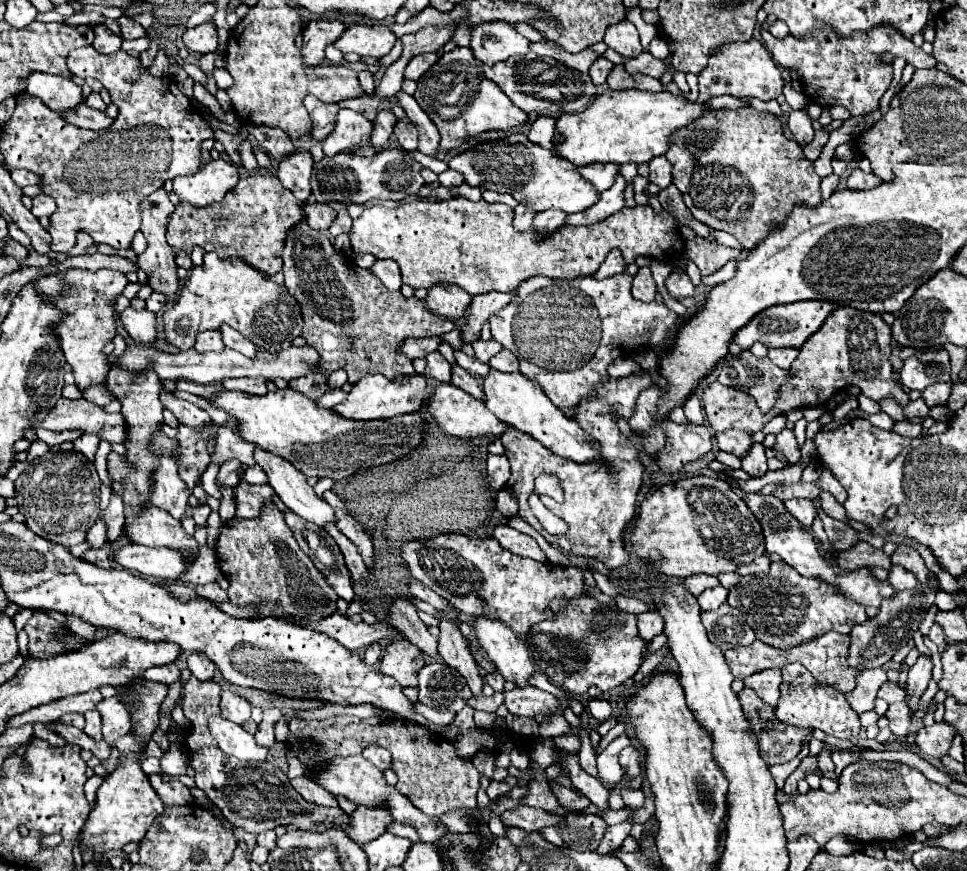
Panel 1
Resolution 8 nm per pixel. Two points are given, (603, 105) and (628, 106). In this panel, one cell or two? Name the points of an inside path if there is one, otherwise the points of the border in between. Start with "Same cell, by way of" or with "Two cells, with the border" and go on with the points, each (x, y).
Same cell, by way of (616, 102)

